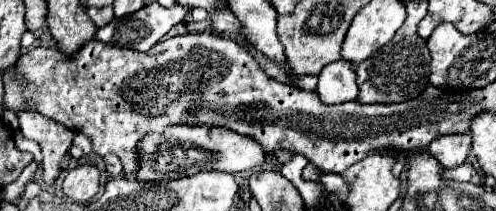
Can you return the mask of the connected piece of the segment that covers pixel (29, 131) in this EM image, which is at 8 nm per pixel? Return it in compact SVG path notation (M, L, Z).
M31 109L17 111L17 119L23 137L39 143L43 151L43 183L55 185L61 173L61 161L73 145L75 133L63 123Z

